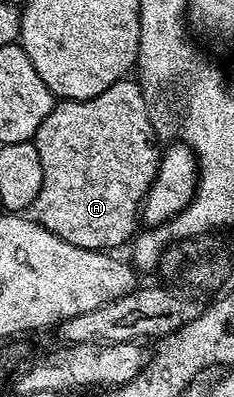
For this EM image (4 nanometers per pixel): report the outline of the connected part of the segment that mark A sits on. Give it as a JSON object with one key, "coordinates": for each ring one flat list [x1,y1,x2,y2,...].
{"coordinates":[[131,77,119,79,113,85,109,85,109,89,105,89,105,93,97,93,97,97,56,102,49,117,45,117,45,121,41,121,41,129,37,129,33,142,37,153,41,156,41,193,37,193,33,204,35,222,40,223,45,229,49,229,49,233,57,233,57,237,61,237,61,241,69,241,69,245,81,245,81,249,110,252,112,249,119,249,115,247,121,246,122,243,123,246,130,244,137,231,135,222,138,224,141,219,143,199,147,195,147,190,151,188,151,182,155,180,161,154,155,126,151,123,151,110,147,108,147,102,138,82]]}

